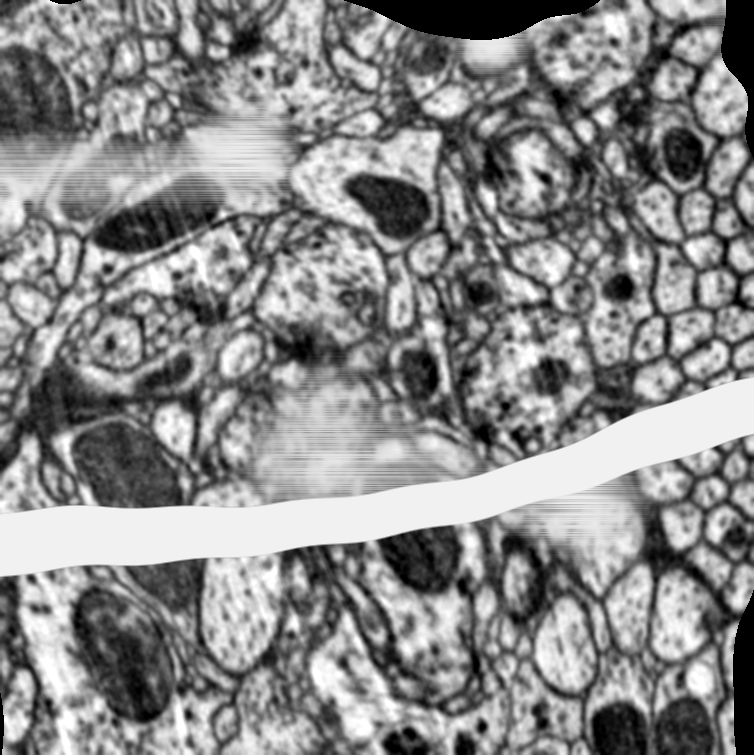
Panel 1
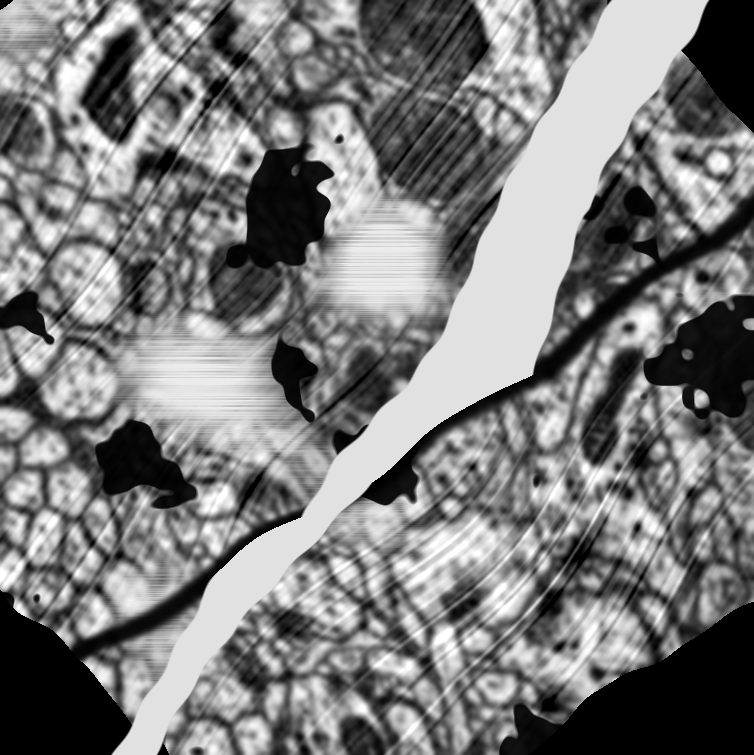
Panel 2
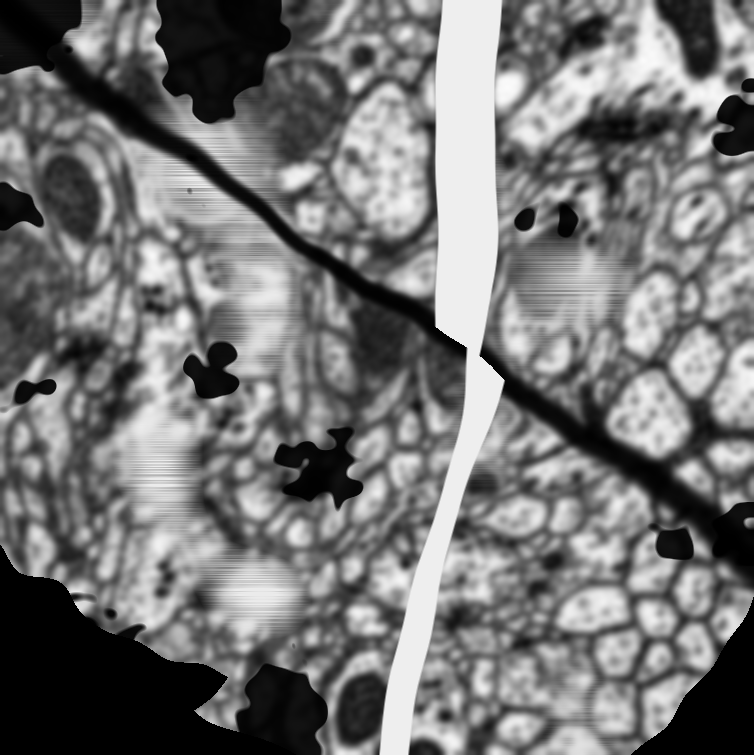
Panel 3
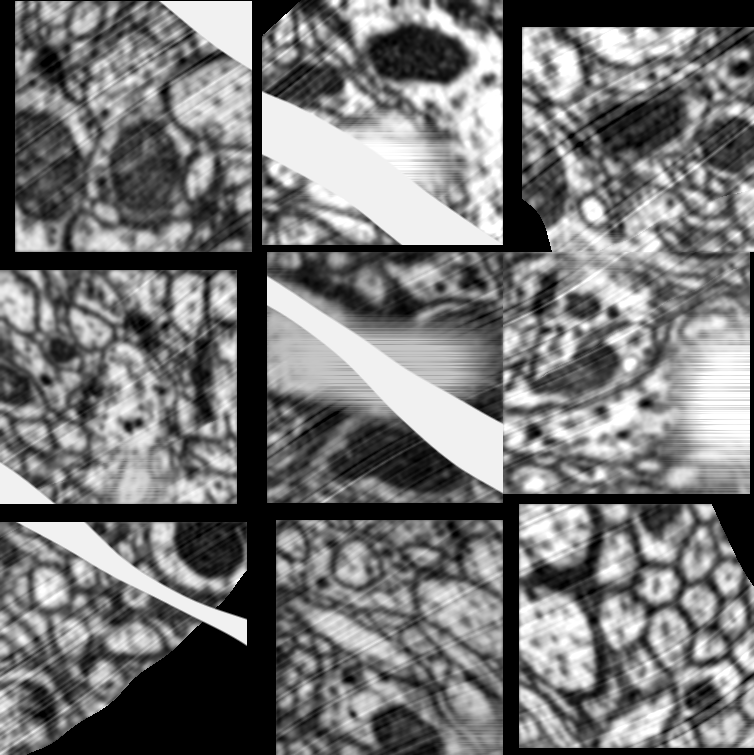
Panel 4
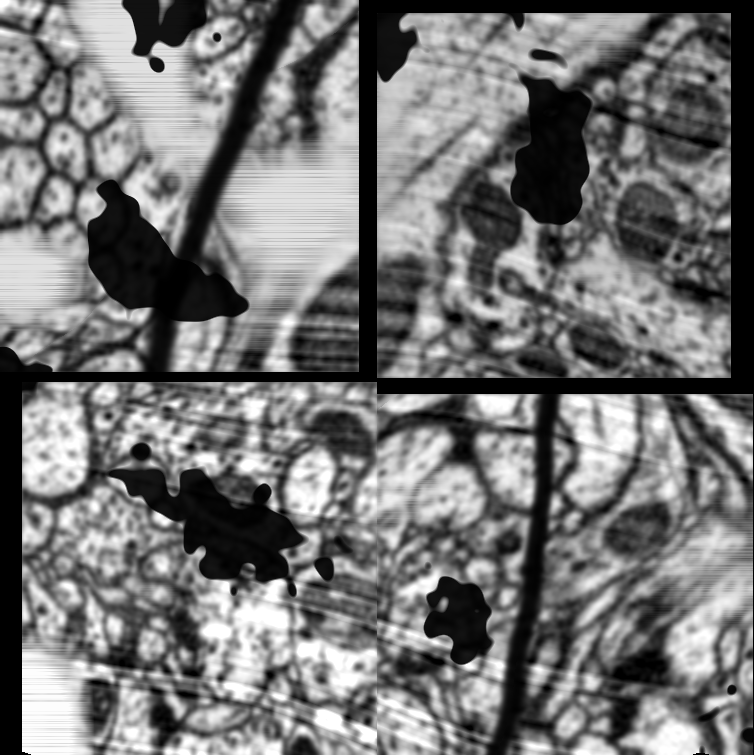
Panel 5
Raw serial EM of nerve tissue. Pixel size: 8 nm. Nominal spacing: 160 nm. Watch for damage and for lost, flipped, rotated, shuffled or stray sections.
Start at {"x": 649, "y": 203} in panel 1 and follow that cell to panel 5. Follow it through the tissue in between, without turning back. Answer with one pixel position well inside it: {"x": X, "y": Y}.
{"x": 115, "y": 147}

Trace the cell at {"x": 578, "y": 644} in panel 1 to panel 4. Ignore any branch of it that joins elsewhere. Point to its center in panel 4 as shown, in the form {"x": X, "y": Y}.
{"x": 472, "y": 615}

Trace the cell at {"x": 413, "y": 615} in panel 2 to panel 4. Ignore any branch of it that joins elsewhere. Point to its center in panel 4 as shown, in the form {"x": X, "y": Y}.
{"x": 83, "y": 569}

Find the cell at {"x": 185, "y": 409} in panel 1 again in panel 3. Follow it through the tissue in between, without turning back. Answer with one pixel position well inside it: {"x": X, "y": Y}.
{"x": 299, "y": 175}

